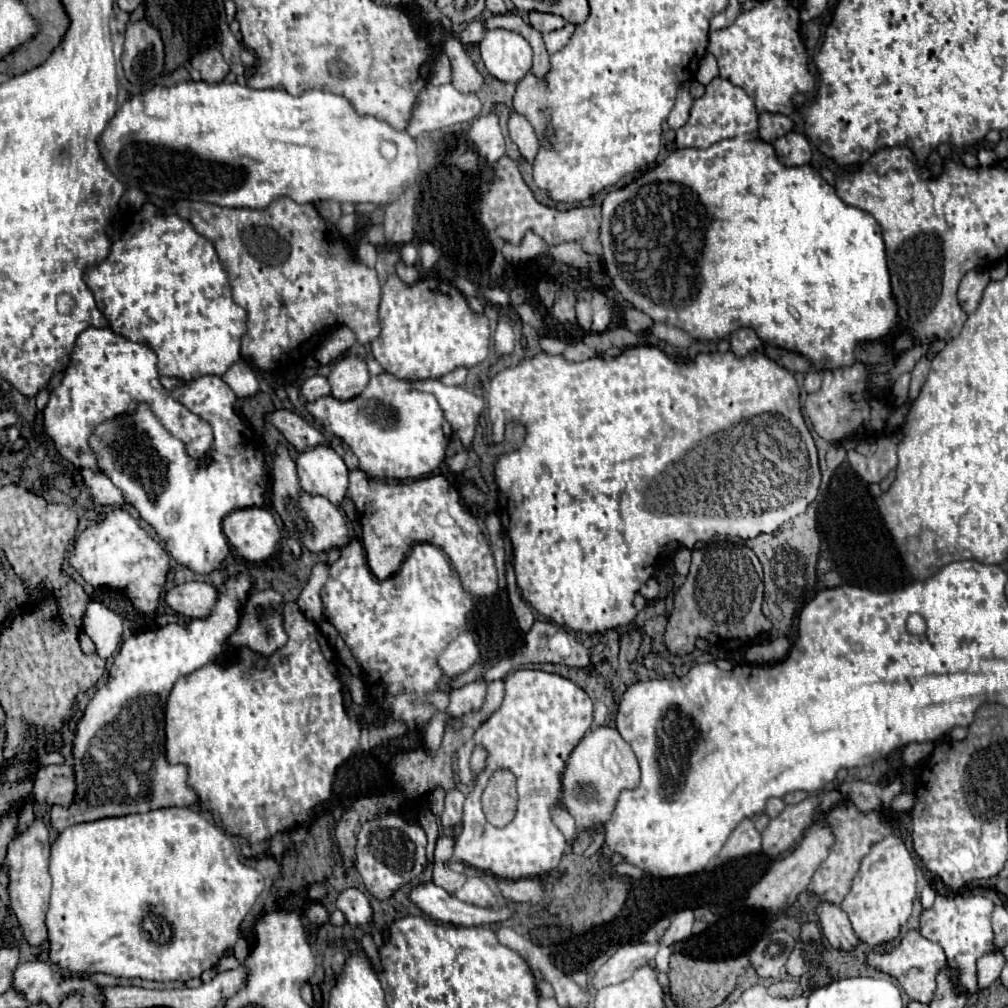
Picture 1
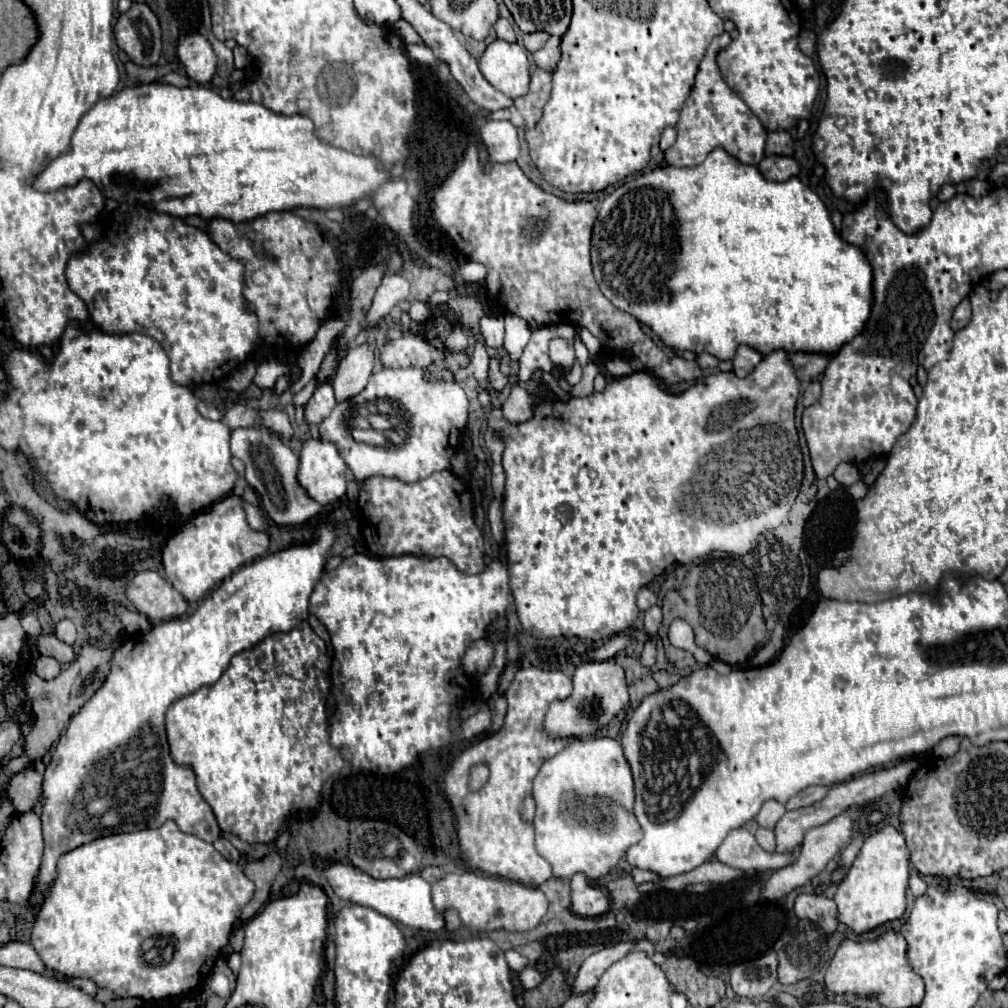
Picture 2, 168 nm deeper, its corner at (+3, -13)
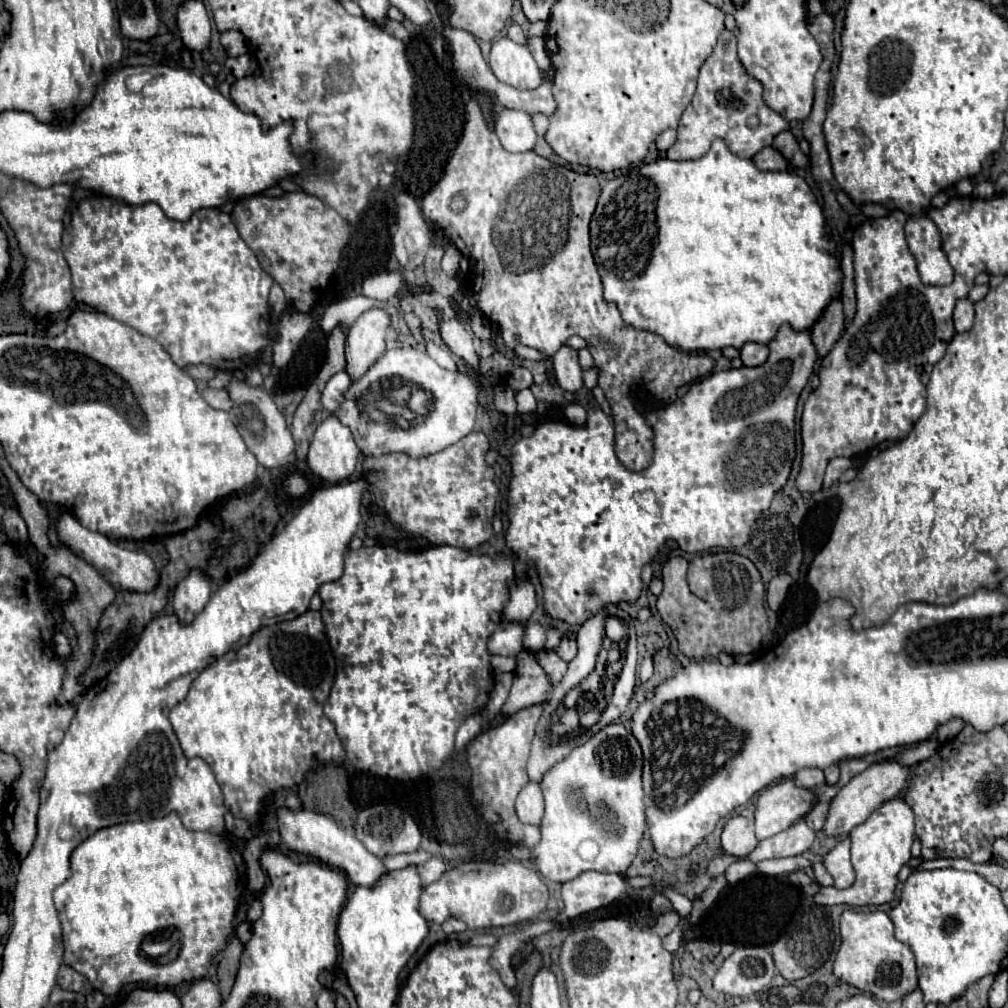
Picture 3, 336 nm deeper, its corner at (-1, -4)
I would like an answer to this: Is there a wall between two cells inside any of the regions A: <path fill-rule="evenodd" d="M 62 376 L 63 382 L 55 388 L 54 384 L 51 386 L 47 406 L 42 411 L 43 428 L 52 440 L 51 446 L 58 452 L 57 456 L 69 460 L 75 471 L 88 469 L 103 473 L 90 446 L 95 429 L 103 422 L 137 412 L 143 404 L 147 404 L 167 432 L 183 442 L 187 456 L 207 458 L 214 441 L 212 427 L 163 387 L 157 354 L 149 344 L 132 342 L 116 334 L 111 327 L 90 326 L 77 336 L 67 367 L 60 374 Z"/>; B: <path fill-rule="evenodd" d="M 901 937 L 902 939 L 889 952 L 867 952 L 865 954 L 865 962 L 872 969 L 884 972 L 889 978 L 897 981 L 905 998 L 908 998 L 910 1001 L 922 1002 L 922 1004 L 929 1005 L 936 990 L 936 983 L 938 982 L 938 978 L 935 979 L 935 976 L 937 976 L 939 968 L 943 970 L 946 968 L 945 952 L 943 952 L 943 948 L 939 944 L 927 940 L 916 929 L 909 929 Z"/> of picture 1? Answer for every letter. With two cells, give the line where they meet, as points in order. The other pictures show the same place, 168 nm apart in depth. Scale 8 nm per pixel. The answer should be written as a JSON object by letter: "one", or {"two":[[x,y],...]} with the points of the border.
{"A":"one","B":"one"}

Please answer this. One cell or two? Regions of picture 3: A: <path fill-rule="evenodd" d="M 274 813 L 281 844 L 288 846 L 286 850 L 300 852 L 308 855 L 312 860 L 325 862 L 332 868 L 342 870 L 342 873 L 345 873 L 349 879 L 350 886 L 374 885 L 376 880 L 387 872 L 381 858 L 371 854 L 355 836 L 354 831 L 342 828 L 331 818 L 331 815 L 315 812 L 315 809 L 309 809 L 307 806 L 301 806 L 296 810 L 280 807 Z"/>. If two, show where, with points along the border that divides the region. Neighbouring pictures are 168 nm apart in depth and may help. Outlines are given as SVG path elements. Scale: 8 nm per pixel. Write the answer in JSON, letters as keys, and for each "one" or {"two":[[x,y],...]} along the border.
{"A":"one"}

